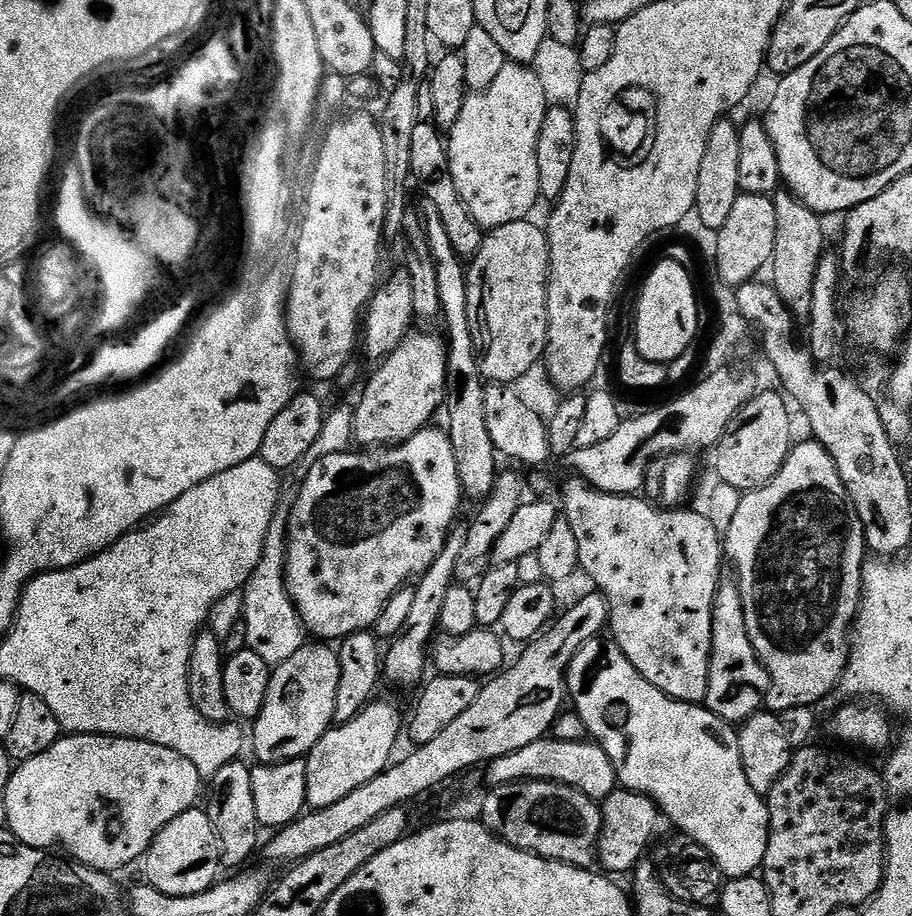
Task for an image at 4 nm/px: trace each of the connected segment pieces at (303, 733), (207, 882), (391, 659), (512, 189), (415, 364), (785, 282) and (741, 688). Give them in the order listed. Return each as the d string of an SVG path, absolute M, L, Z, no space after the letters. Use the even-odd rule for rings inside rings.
M306 642L294 654L290 654L290 658L286 658L286 662L275 665L272 668L272 677L270 678L270 686L266 690L266 702L262 706L262 710L257 714L254 723L250 728L250 752L257 756L260 764L281 764L282 762L290 762L291 760L299 760L307 757L312 748L318 743L329 728L334 724L334 698L338 698L338 682L340 681L340 658L335 647L329 646L324 642Z
M197 806L178 814L178 818L174 818L174 822L166 825L154 838L154 842L142 857L143 864L144 872L148 875L145 876L147 883L162 890L162 894L171 896L202 894L217 883L221 875L219 872L222 872L220 843L207 811Z
M460 526L453 527L448 533L448 540L444 549L434 558L434 562L424 572L423 576L415 581L414 603L410 605L410 615L402 630L394 637L391 637L392 644L382 656L382 676L385 681L389 680L396 688L408 688L415 680L423 681L424 667L429 667L430 652L429 645L433 643L440 626L440 615L442 614L442 601L446 598L446 590L450 590L456 577L456 566L458 554L462 550L465 529Z
M505 62L498 78L490 82L481 92L472 92L465 99L461 113L446 132L448 168L456 192L473 222L481 229L491 230L506 226L515 220L531 217L532 207L540 200L538 190L538 130L542 118L549 110L549 102L542 90L541 80L527 63Z
M417 330L409 331L408 335L400 341L399 346L386 357L385 360L379 361L375 365L376 373L368 380L368 385L364 388L364 393L360 396L360 401L354 404L353 428L352 434L355 443L360 446L399 446L404 440L409 440L415 432L419 432L422 428L427 428L433 423L432 415L436 411L441 411L442 405L445 403L445 388L448 382L448 346L443 339L440 340L436 336L431 336L428 332L416 332Z
M787 190L777 191L772 201L774 214L778 214L778 234L774 238L770 283L784 305L791 310L793 317L804 322L809 318L813 301L815 271L818 270L820 257L826 252L826 239L822 234L825 221Z
M728 578L716 589L714 610L712 611L712 657L708 667L708 693L704 704L715 716L728 721L729 725L739 726L749 720L755 712L765 707L768 687L772 685L770 674L762 666L754 646L750 642L750 634L746 634L746 614L742 606L740 586L735 579Z

